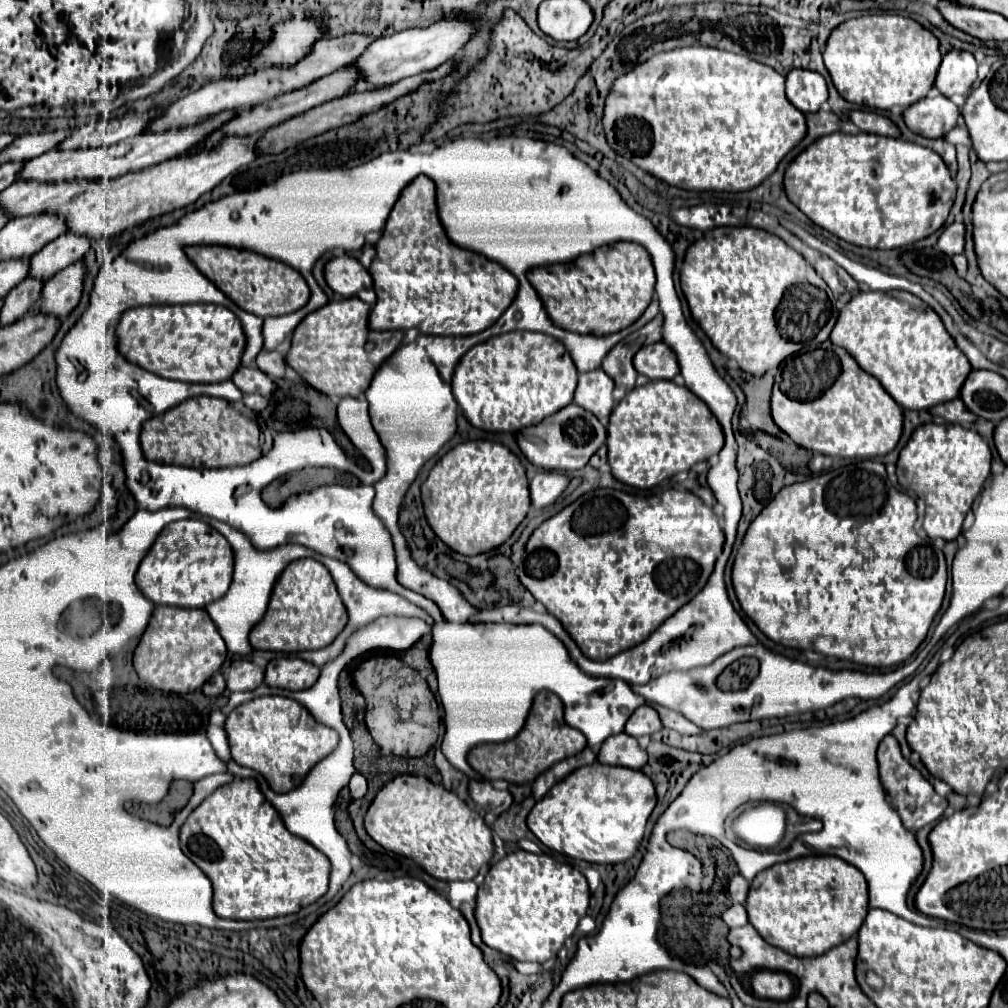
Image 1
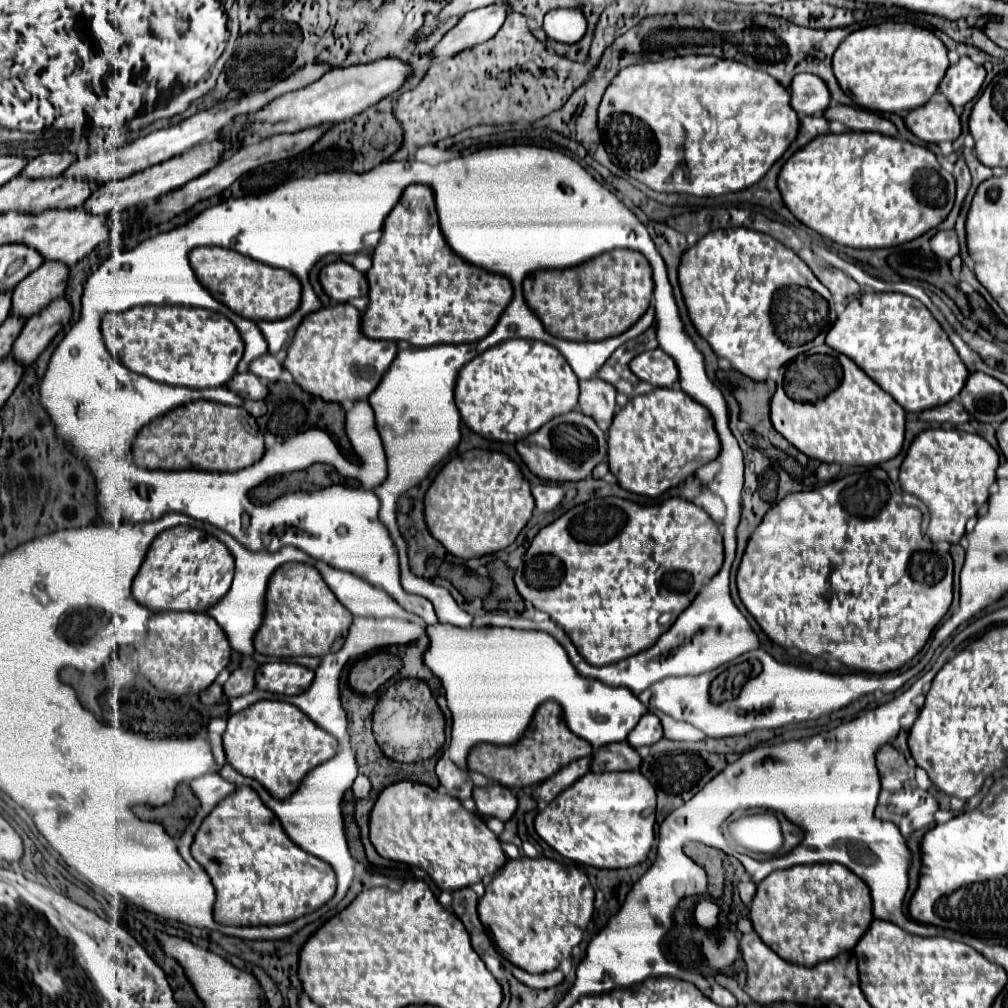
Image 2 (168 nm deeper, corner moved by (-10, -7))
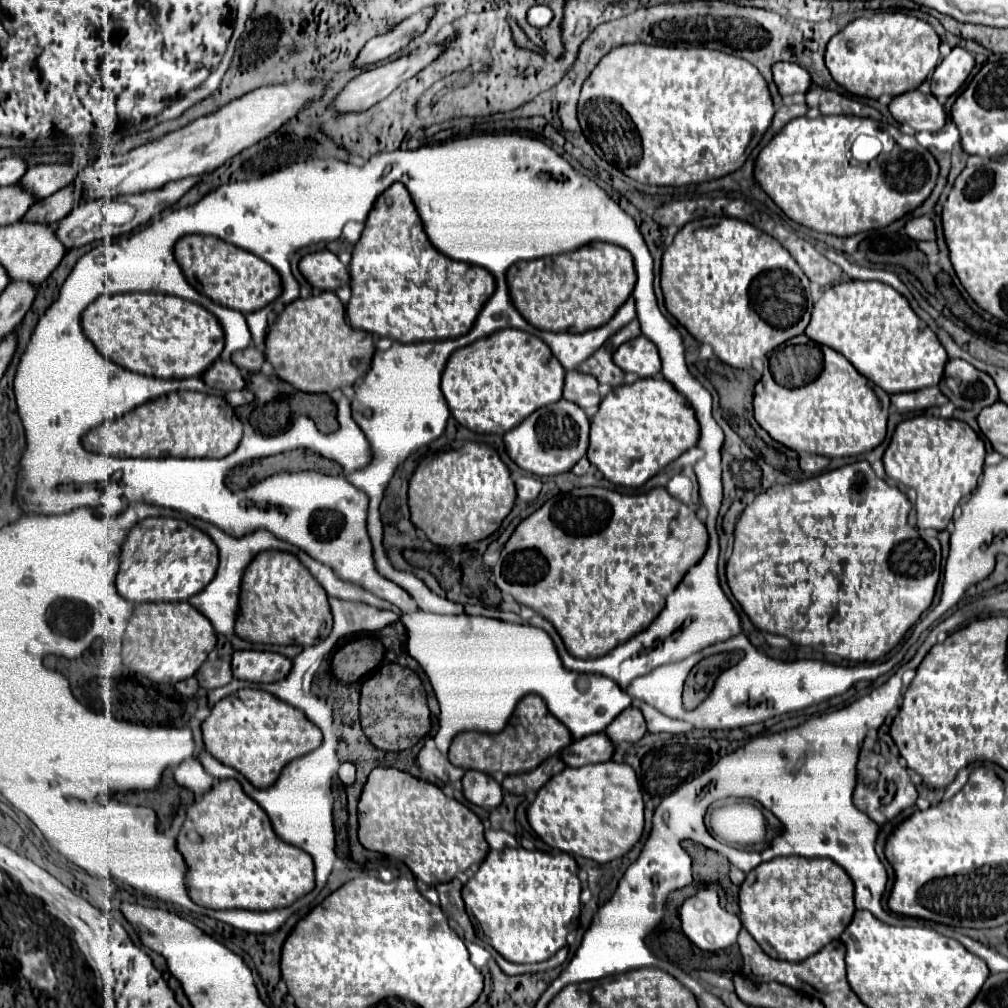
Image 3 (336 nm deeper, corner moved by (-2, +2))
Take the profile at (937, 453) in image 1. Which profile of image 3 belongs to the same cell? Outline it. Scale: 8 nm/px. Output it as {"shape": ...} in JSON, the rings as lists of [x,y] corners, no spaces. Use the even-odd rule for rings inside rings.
{"shape":[[[925,414],[899,422],[883,454],[885,474],[903,486],[917,490],[917,526],[935,530],[947,528],[955,506],[977,486],[983,472],[983,460],[985,442],[969,424],[955,418],[945,420]]]}

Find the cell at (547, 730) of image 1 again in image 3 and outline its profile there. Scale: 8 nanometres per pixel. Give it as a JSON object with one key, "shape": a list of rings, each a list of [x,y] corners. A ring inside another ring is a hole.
{"shape":[[[527,694],[515,706],[511,722],[507,722],[503,732],[461,732],[451,742],[449,758],[453,766],[459,766],[463,770],[479,770],[485,774],[501,770],[503,774],[519,774],[533,770],[549,756],[559,754],[565,746],[571,744],[571,740],[571,732],[547,710],[543,698],[537,694]]]}

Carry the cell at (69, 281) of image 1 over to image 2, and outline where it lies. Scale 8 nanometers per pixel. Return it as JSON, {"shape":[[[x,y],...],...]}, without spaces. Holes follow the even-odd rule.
{"shape":[[[65,297],[51,301],[37,315],[27,319],[19,339],[11,349],[11,355],[15,355],[15,359],[21,363],[33,363],[51,343],[51,339],[71,321],[71,311],[71,303]]]}

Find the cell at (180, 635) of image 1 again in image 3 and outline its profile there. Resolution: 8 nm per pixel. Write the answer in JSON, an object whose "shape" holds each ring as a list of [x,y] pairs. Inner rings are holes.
{"shape":[[[145,602],[133,608],[133,616],[129,618],[123,636],[121,658],[129,670],[139,672],[153,682],[177,684],[199,670],[215,644],[217,638],[211,622],[189,602]]]}

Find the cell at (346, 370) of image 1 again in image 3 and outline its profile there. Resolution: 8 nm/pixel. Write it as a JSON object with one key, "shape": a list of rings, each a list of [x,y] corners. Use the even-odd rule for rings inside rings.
{"shape":[[[321,292],[309,298],[297,298],[277,314],[265,336],[265,358],[275,368],[277,378],[293,384],[301,392],[333,392],[343,386],[353,386],[357,378],[365,376],[373,358],[373,336],[363,330],[353,330],[343,318],[343,304],[333,292]]]}

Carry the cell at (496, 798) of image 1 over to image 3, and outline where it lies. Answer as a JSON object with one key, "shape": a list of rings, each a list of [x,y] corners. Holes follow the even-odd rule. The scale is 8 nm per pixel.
{"shape":[[[467,770],[463,776],[463,794],[465,798],[481,808],[493,810],[501,804],[503,800],[503,788],[499,782],[495,782],[493,776],[485,774],[485,772],[475,772],[475,770]]]}

